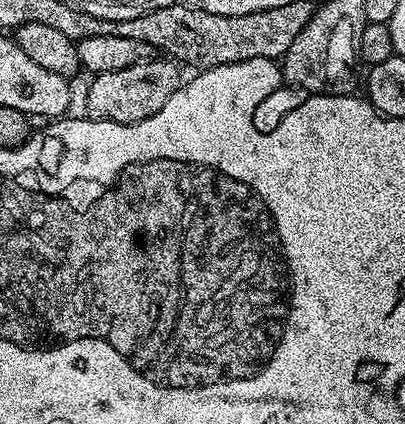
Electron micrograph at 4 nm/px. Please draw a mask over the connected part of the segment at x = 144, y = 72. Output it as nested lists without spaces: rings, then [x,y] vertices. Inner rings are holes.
[[[153,57],[126,69],[99,72],[88,87],[87,118],[109,119],[115,123],[140,123],[158,113],[158,109],[162,109],[162,105],[166,105],[166,101],[170,101],[170,97],[182,86],[179,70],[181,68],[175,62],[164,57]]]

